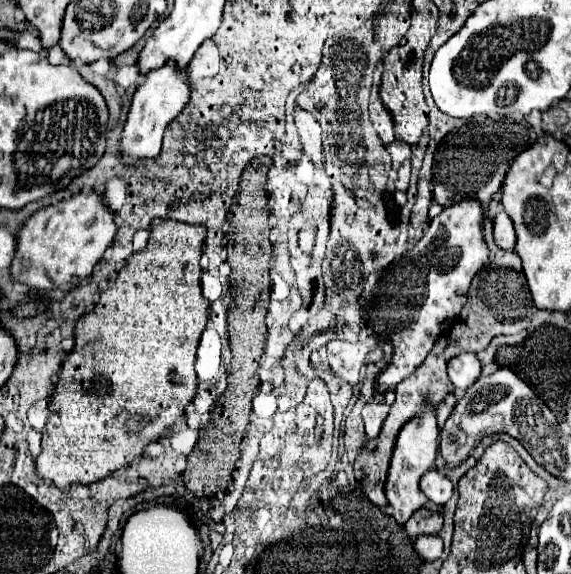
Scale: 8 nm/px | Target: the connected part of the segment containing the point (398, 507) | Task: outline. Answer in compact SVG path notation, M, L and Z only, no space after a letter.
M430 400L426 402L426 406L422 408L422 412L418 416L414 416L414 420L408 420L400 434L398 440L394 444L394 452L392 452L392 460L390 460L390 470L388 470L388 478L384 484L384 492L386 492L386 500L394 510L394 518L398 524L406 524L408 518L420 510L422 506L426 506L426 496L420 490L420 478L424 472L428 472L434 466L436 460L436 450L438 450L438 424L436 424L436 410L430 404Z

